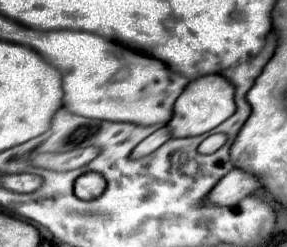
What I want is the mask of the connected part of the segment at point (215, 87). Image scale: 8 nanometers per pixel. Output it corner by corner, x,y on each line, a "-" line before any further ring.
219,74
215,76
203,76
199,80
193,80
185,86
181,96
175,100
173,108
173,120
167,124
173,138
185,138
185,136
199,136
207,134
213,128
217,128
221,122
225,122
233,112
235,112
235,102
233,102
233,92
235,88

